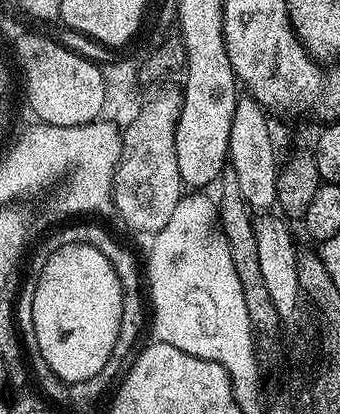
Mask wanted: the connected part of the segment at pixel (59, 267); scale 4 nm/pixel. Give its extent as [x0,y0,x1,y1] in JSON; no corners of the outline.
[32,241,122,383]

